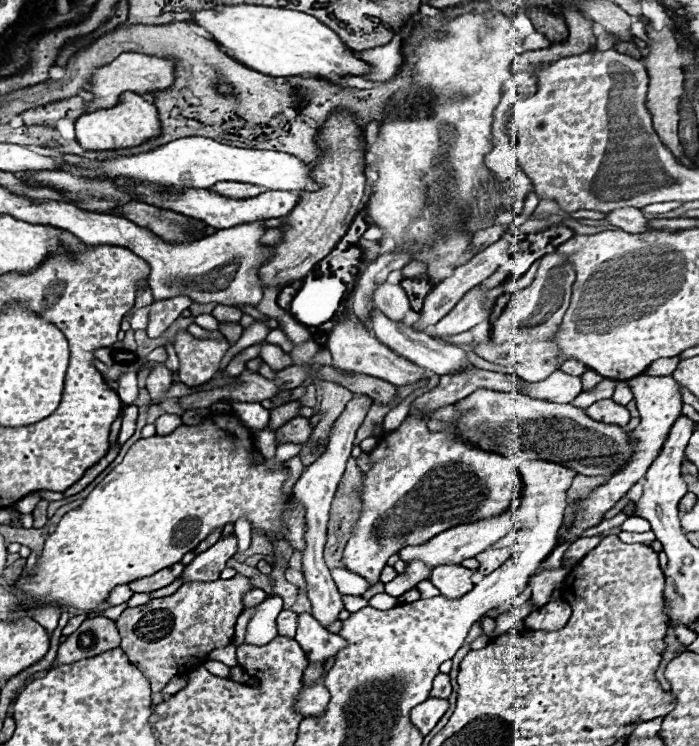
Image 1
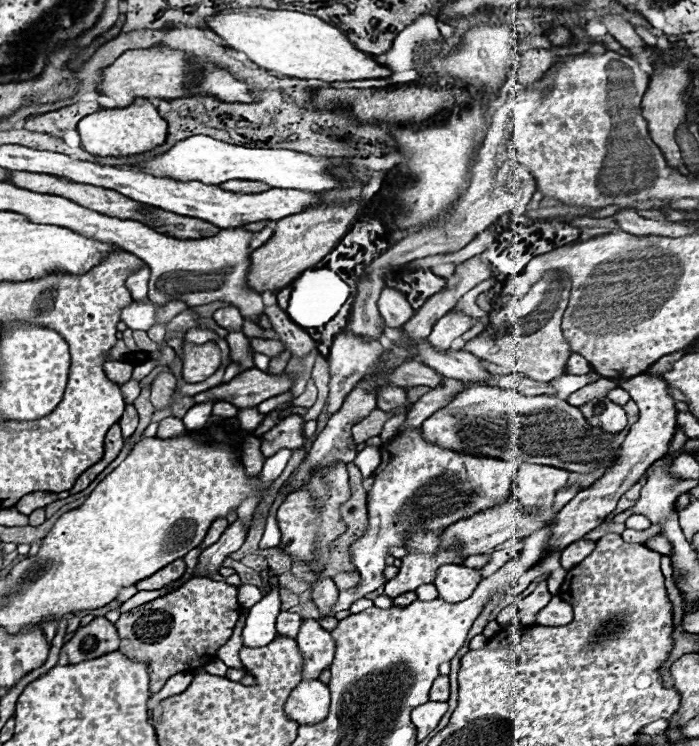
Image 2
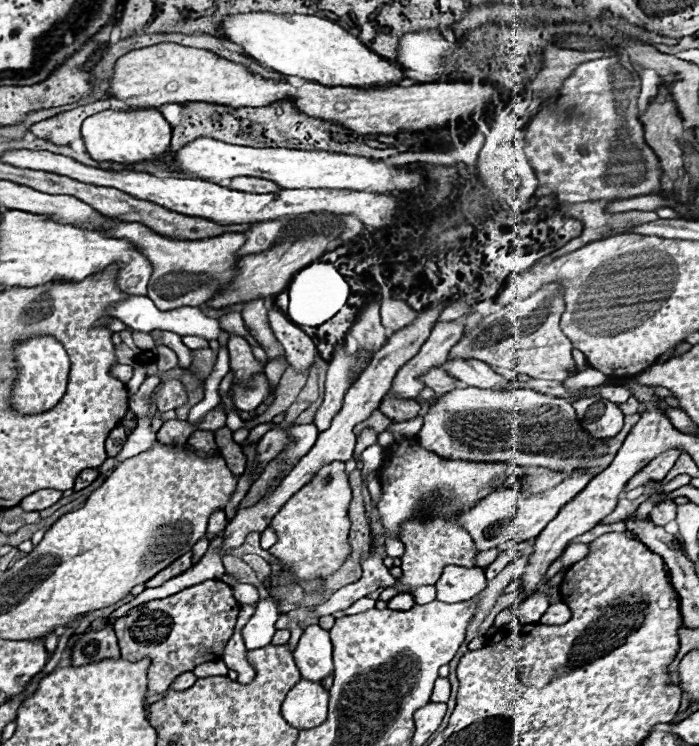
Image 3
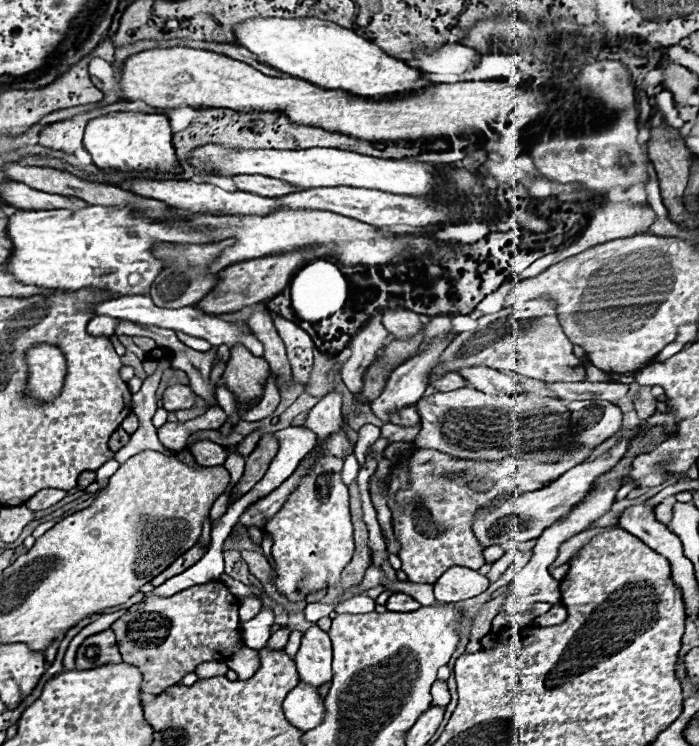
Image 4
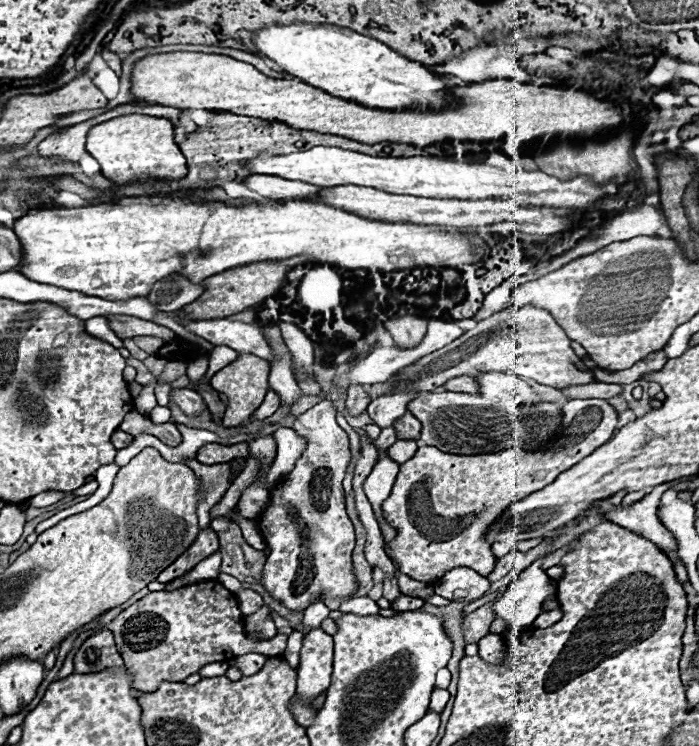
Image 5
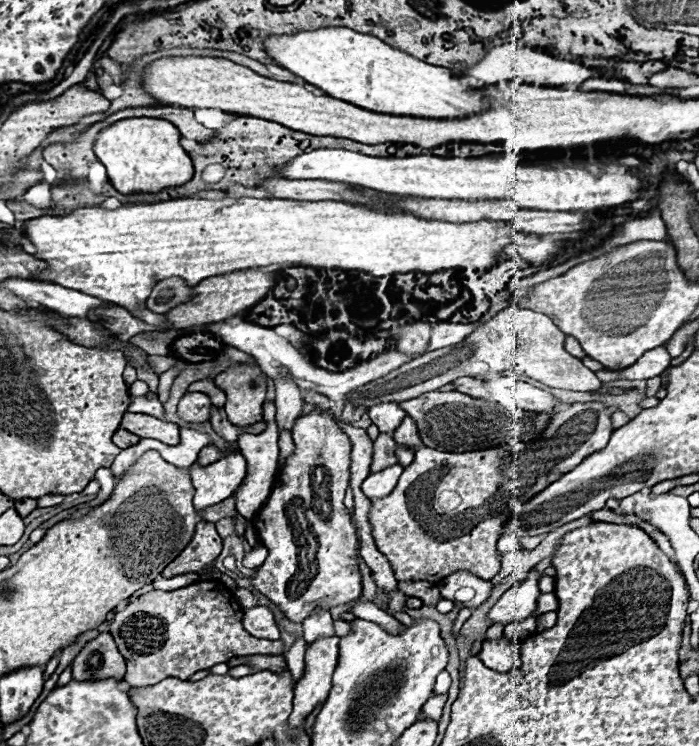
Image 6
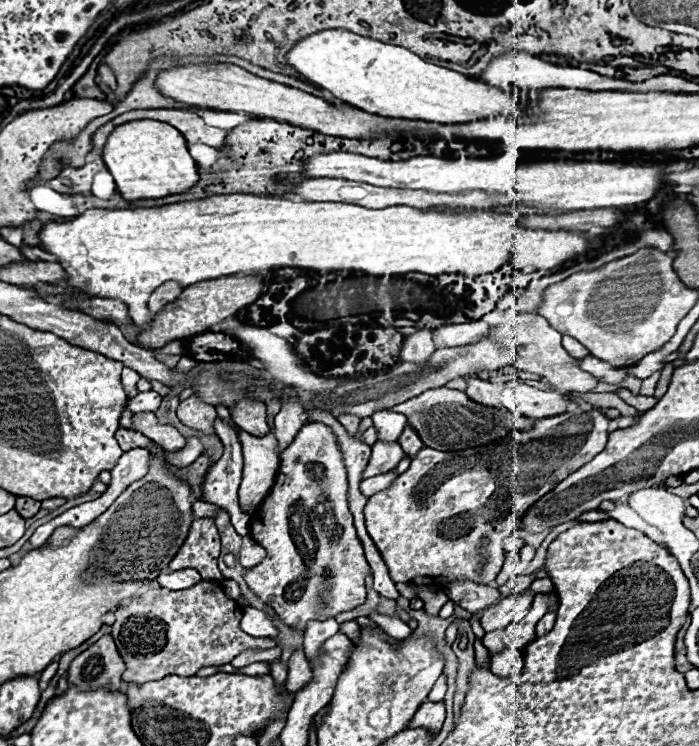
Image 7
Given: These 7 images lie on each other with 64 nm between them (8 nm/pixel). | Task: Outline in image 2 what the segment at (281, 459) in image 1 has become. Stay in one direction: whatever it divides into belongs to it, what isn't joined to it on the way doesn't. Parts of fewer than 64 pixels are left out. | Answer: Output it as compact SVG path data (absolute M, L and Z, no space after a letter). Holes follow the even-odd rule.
M284 448L284 450L278 450L274 456L266 458L266 462L264 462L264 466L262 466L262 480L264 480L264 482L276 480L276 478L282 474L282 470L284 470L284 466L286 466L286 462L290 460L292 454L294 454L294 450Z

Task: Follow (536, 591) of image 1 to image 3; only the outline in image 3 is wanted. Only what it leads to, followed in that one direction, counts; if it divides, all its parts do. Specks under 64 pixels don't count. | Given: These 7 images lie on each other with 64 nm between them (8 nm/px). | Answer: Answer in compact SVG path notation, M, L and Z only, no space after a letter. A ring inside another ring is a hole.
M536 592L534 596L522 600L518 604L518 616L522 624L534 624L538 622L538 618L546 612L546 606L550 606L550 598L546 598L546 594Z

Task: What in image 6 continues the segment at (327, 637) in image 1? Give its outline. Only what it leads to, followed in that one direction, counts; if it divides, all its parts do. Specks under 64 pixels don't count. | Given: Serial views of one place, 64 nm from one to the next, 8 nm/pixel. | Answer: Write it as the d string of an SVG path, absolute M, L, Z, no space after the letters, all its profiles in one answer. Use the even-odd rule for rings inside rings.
M322 636L306 646L306 668L294 688L294 712L290 726L300 728L304 718L322 702L332 688L332 674L338 664L338 636Z

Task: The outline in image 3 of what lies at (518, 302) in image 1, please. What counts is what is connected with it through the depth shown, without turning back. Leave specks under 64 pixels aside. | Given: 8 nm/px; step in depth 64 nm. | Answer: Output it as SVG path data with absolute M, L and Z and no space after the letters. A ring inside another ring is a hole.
M558 282L544 284L532 296L514 300L496 314L490 314L482 324L450 350L452 358L478 358L488 366L510 368L516 374L526 374L540 380L566 380L576 372L572 360L572 344L560 330L560 314L564 312L564 290Z

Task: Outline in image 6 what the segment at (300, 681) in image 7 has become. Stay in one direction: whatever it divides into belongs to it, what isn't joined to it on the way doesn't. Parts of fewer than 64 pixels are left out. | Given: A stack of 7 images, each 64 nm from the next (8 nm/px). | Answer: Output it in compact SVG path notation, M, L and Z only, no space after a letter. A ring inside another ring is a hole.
M294 638L290 650L284 654L286 664L290 666L290 672L292 672L292 676L294 676L294 682L300 680L302 674L304 674L304 660L302 660L302 658L304 658L304 650L306 650L304 638Z

